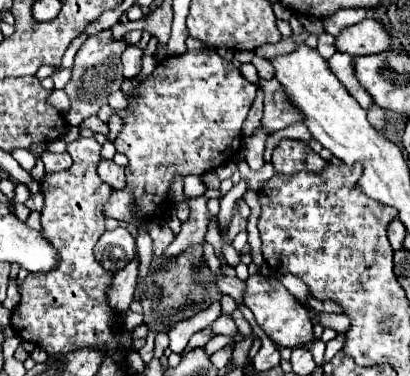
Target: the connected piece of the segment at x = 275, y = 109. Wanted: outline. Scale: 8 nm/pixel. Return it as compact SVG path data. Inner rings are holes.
M258 80L258 86L264 92L264 118L262 124L270 130L276 132L280 128L286 128L294 122L298 122L298 114L294 114L294 110L290 110L290 106L286 106L286 98L282 98L282 92L278 90L278 82L272 80Z

